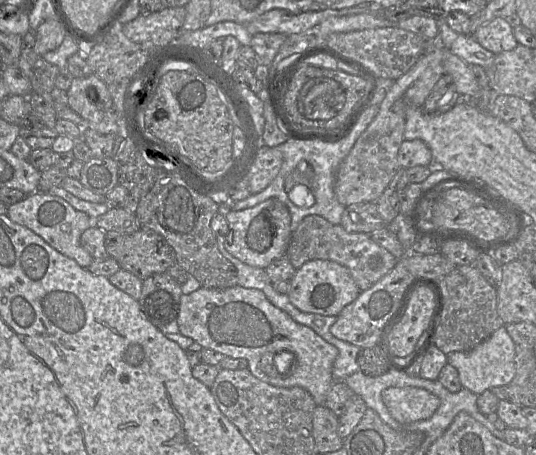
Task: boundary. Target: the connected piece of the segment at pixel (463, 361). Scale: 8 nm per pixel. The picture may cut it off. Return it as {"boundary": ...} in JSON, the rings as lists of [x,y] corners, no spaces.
{"boundary":[[[505,326],[494,331],[486,340],[469,351],[456,351],[447,354],[447,363],[458,371],[461,386],[480,395],[493,387],[510,383],[515,376],[515,345]]]}

